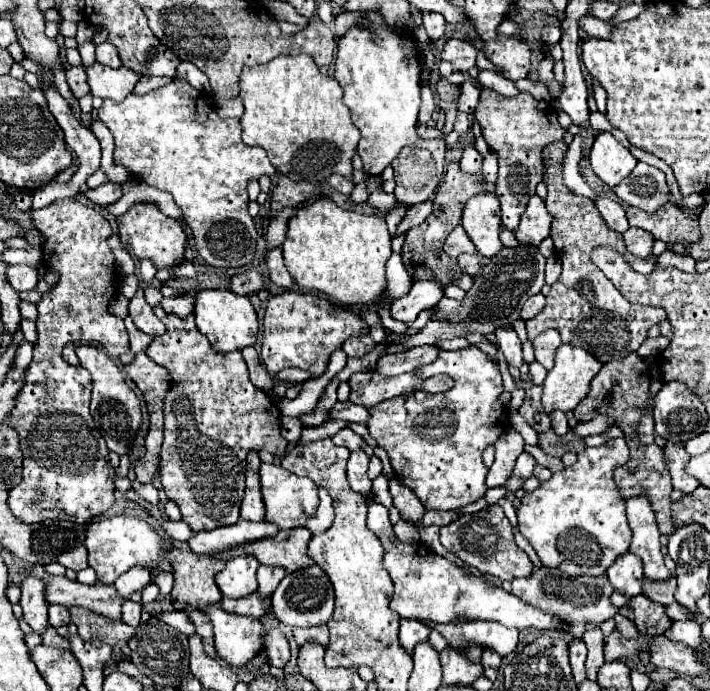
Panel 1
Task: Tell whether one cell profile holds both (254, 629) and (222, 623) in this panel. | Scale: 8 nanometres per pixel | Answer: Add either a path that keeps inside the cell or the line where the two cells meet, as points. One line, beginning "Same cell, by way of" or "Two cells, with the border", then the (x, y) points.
Same cell, by way of (222, 625)

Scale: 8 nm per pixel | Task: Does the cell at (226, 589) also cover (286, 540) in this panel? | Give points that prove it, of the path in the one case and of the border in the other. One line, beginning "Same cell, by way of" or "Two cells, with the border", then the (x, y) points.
Two cells, with the border (230, 556), (244, 554), (254, 555), (259, 560), (259, 563), (262, 564)

